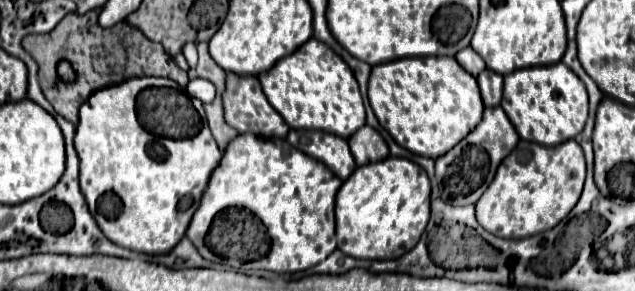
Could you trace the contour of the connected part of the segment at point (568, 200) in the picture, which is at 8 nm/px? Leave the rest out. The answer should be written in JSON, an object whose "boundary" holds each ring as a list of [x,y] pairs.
{"boundary":[[[519,140],[515,150],[501,162],[497,174],[489,188],[481,194],[477,202],[477,222],[491,234],[501,238],[527,238],[557,226],[577,204],[581,190],[583,190],[583,176],[585,176],[585,162],[583,150],[575,140],[567,140],[565,144],[557,146],[541,146],[535,142]]]}

